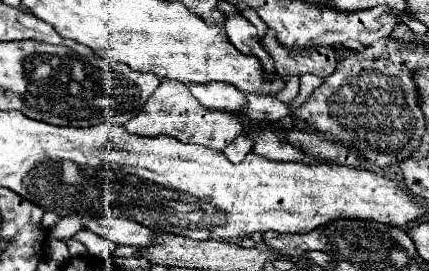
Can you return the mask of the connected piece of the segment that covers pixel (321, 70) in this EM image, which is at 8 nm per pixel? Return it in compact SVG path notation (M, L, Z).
M272 31L260 43L274 59L274 67L276 67L278 75L314 73L320 77L328 77L336 69L336 55L334 55L334 49L330 49L330 47L322 47L320 53L318 51L300 51L300 53L288 51L286 47L278 43L277 39L274 39Z

